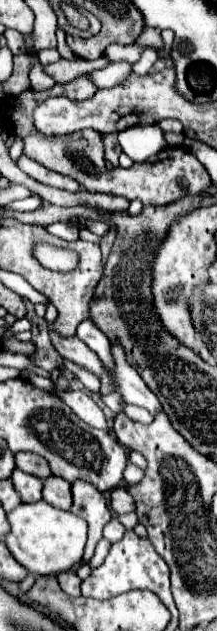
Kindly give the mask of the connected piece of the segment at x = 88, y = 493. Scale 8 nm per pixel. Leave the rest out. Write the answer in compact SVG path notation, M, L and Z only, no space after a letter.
M74 481L72 495L74 495L72 513L88 523L88 543L84 549L84 561L90 561L96 543L102 539L104 525L112 519L112 509L106 497L86 481Z

